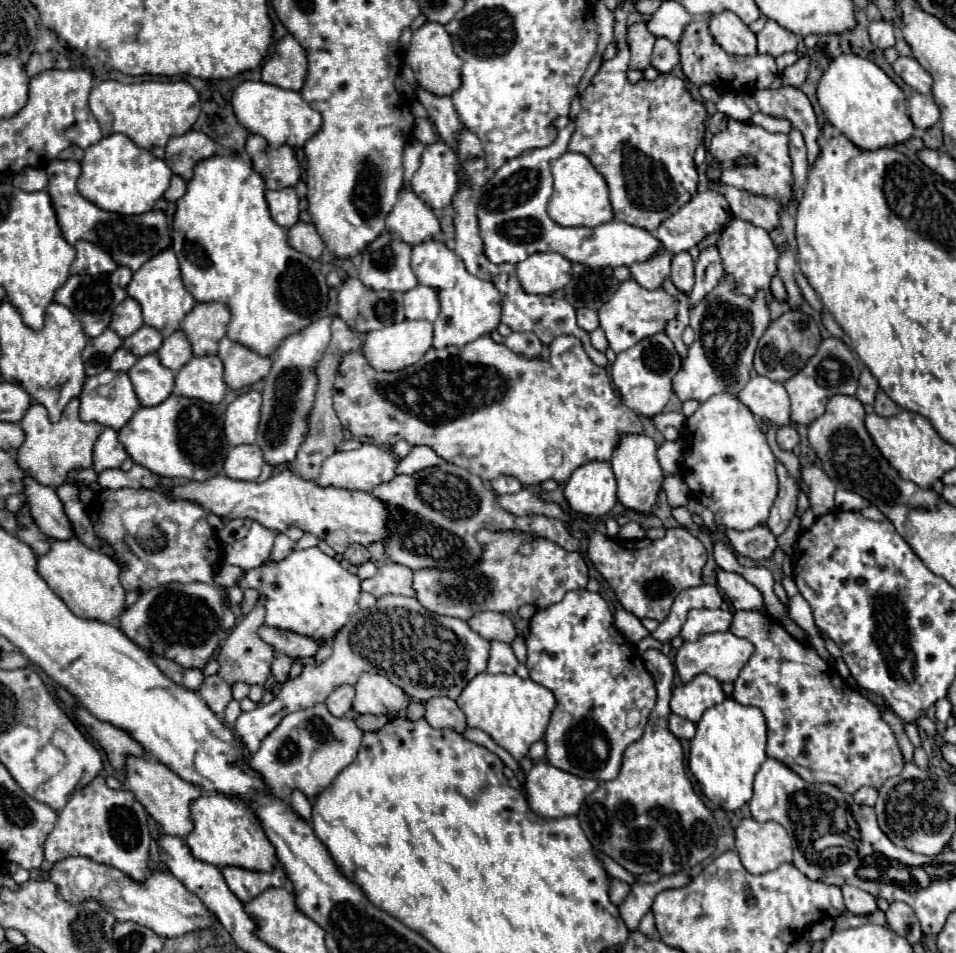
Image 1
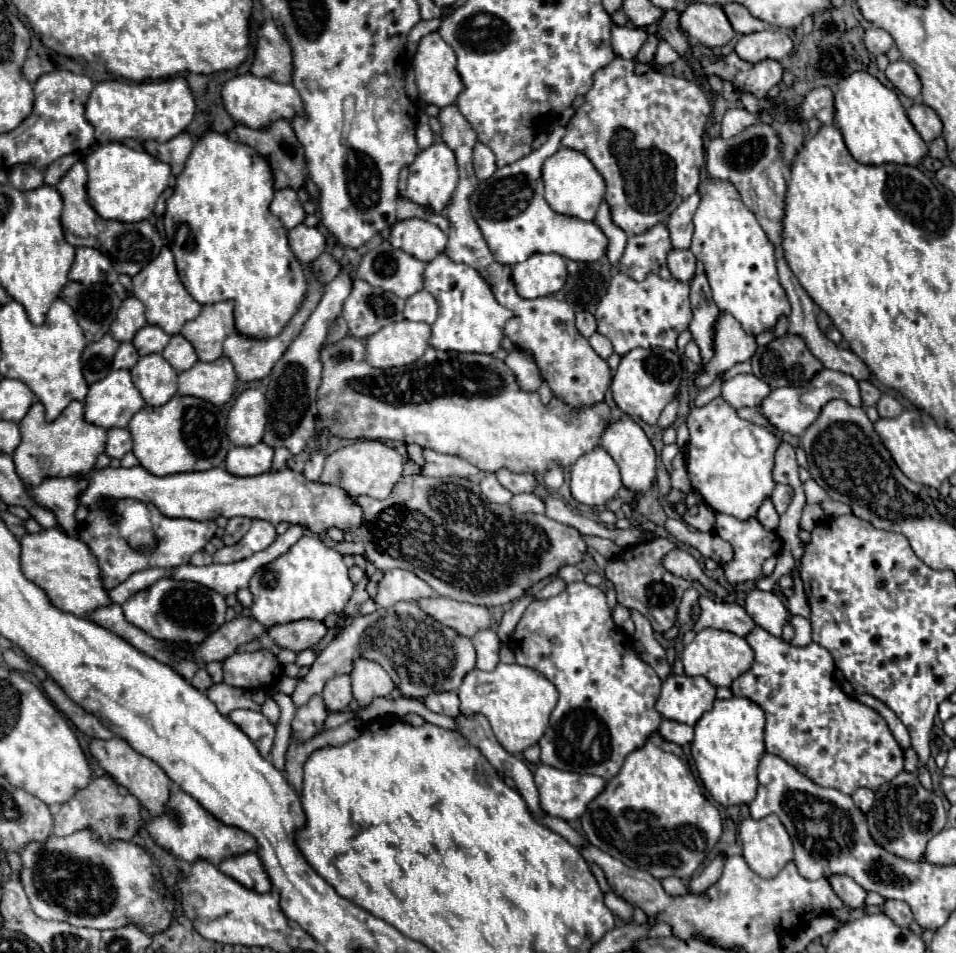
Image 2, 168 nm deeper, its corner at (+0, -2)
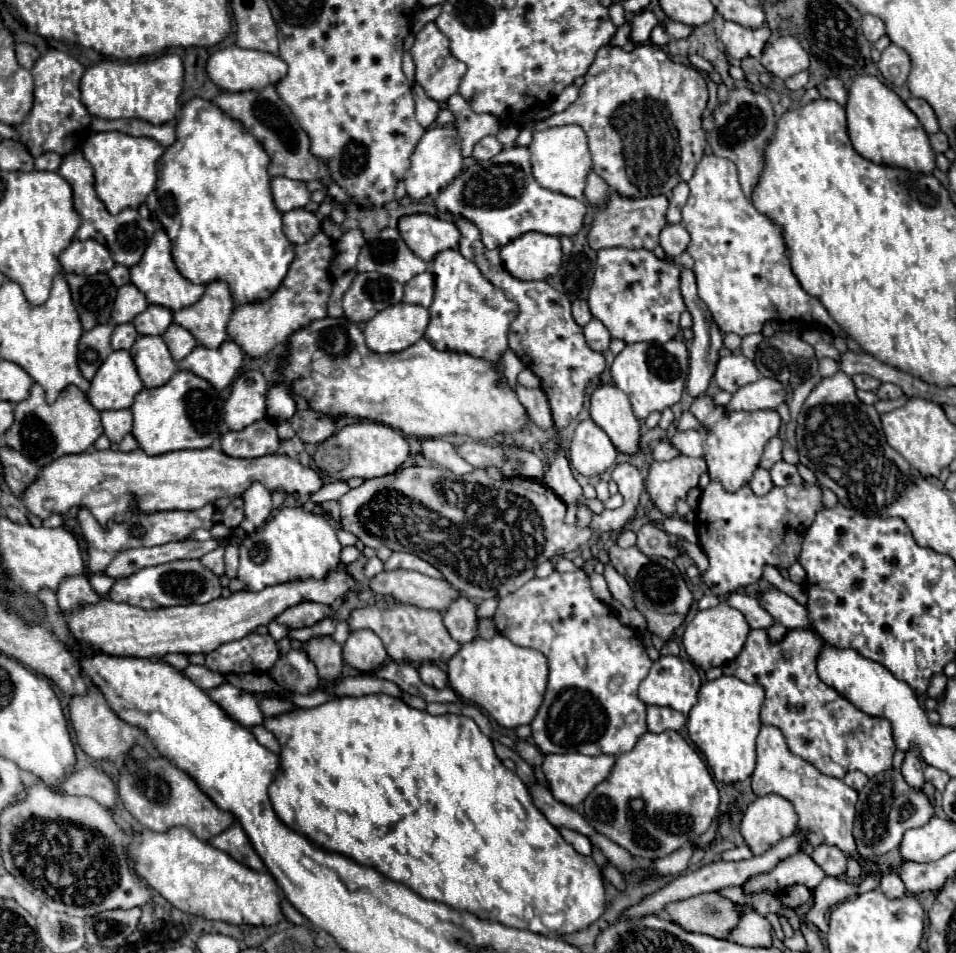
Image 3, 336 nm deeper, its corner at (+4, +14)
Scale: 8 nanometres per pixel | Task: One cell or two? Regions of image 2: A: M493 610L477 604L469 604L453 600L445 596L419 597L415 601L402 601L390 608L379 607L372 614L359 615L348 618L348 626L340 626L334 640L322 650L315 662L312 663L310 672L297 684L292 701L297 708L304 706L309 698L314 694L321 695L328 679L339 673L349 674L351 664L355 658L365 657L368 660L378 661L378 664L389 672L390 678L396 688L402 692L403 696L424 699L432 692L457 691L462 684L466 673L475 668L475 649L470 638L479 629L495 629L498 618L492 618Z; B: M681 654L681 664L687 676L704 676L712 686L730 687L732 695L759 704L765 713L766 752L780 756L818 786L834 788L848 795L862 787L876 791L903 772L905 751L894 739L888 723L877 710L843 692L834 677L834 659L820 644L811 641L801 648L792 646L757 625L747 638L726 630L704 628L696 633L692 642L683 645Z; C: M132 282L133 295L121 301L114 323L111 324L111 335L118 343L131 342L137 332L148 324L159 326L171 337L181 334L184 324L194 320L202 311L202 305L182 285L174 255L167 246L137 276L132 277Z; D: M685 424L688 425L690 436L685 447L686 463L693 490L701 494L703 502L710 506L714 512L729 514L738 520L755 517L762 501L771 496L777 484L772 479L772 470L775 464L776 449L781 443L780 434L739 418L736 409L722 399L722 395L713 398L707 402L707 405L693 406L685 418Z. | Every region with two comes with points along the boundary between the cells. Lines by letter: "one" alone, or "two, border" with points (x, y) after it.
A: two, border (415, 601), (414, 604), (433, 619), (469, 638)
B: two, border (746, 638), (745, 640), (751, 647), (754, 655), (752, 663), (730, 686)
C: two, border (132, 295), (144, 306), (145, 318), (148, 323)
D: one

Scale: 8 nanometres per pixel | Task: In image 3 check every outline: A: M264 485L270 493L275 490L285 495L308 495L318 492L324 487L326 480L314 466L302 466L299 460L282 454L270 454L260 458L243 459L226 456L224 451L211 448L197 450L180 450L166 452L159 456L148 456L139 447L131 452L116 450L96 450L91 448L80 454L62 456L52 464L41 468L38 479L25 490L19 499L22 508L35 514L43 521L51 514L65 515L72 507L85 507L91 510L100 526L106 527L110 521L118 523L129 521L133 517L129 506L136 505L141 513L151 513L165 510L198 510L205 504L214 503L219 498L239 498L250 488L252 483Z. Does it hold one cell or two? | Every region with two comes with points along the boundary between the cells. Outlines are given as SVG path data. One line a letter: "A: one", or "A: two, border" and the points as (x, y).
A: one

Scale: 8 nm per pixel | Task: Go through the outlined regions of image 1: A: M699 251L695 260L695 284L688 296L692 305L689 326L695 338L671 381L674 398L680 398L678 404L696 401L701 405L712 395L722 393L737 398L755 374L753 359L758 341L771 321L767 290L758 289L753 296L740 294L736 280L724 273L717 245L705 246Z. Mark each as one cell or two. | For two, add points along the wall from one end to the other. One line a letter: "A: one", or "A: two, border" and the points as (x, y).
A: two, border (724, 274), (709, 291), (692, 305)

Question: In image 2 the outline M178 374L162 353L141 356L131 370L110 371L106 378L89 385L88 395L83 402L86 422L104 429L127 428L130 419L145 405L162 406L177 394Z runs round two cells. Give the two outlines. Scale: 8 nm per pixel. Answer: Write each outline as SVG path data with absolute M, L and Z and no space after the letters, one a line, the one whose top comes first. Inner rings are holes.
M162 353L141 356L129 371L147 406L162 406L177 394L179 372L170 366Z
M120 369L89 385L83 404L86 422L104 429L127 428L130 419L144 408L145 400L134 386L130 371Z

